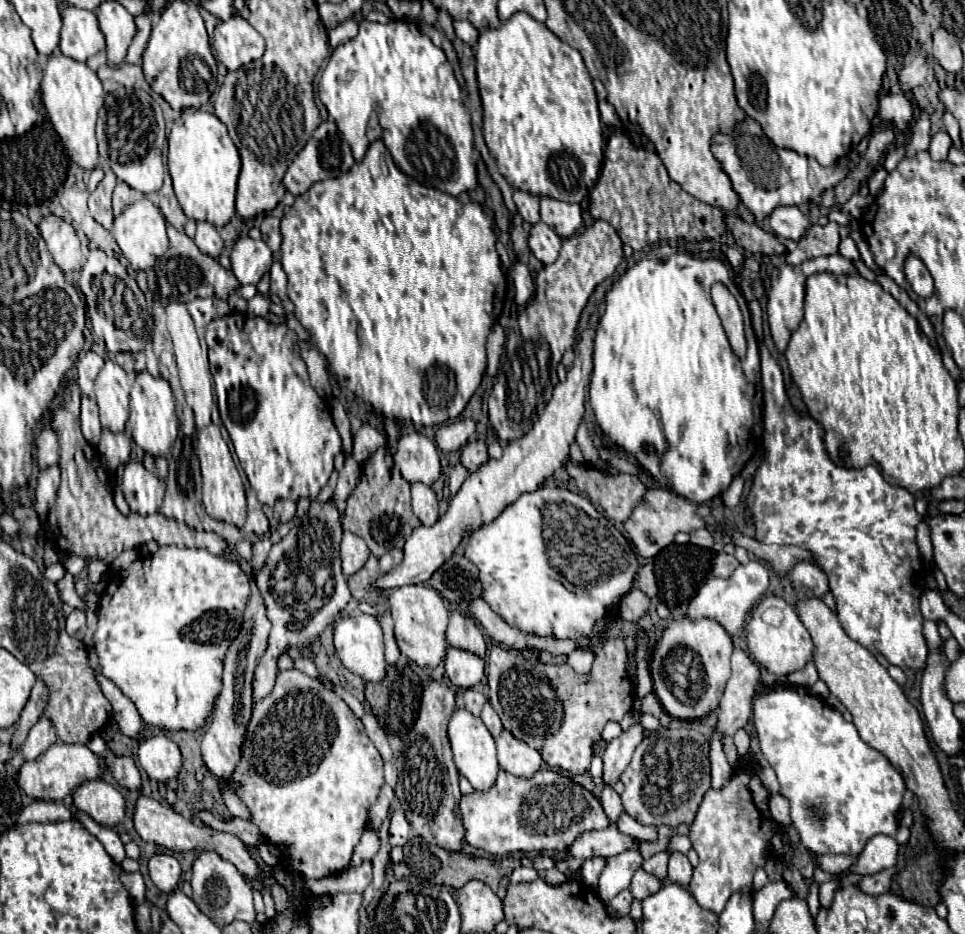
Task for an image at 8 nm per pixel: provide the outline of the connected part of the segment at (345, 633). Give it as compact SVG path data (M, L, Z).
M357 615L357 617L347 617L347 619L339 619L335 625L335 649L337 655L341 659L341 663L345 665L345 669L349 669L351 673L363 677L365 681L373 681L379 683L385 675L385 647L383 647L383 631L379 621L373 615Z

